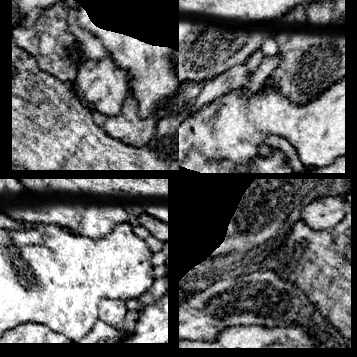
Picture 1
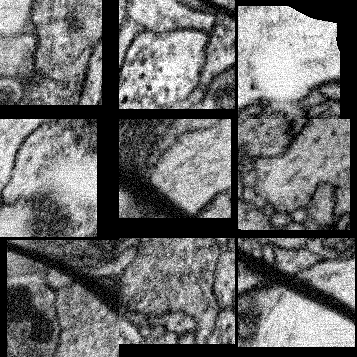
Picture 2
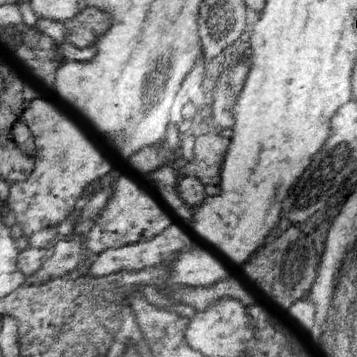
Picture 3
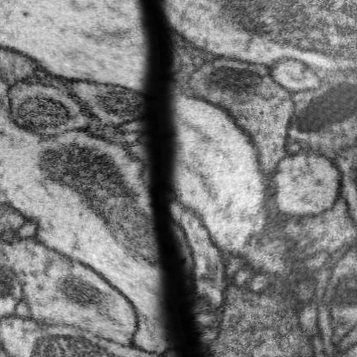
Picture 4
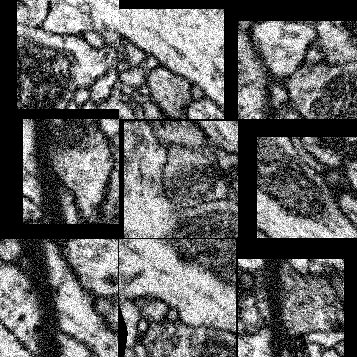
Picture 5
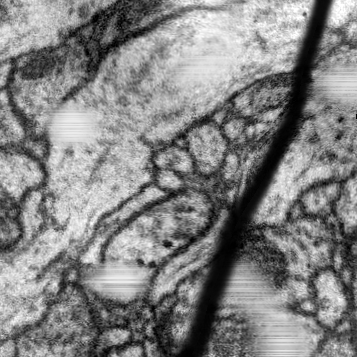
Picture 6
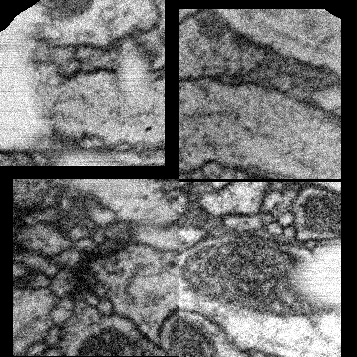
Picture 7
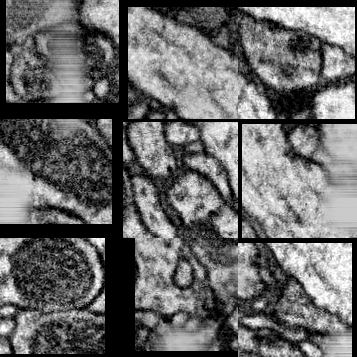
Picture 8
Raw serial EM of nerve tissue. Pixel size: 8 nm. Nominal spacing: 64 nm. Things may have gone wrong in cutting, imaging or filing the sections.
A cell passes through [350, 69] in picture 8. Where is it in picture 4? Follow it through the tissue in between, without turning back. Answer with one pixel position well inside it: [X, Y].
[294, 76]

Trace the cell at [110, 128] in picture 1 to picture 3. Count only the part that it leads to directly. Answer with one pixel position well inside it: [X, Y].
[164, 331]

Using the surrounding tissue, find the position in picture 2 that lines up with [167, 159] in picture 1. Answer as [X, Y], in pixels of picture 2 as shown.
[23, 100]

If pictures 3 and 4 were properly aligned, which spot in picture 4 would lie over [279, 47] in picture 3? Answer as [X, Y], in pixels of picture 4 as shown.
[67, 51]

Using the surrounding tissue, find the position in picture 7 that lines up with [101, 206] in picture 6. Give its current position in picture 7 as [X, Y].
[138, 138]

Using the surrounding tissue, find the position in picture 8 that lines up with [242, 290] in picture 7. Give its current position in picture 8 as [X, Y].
[62, 174]

